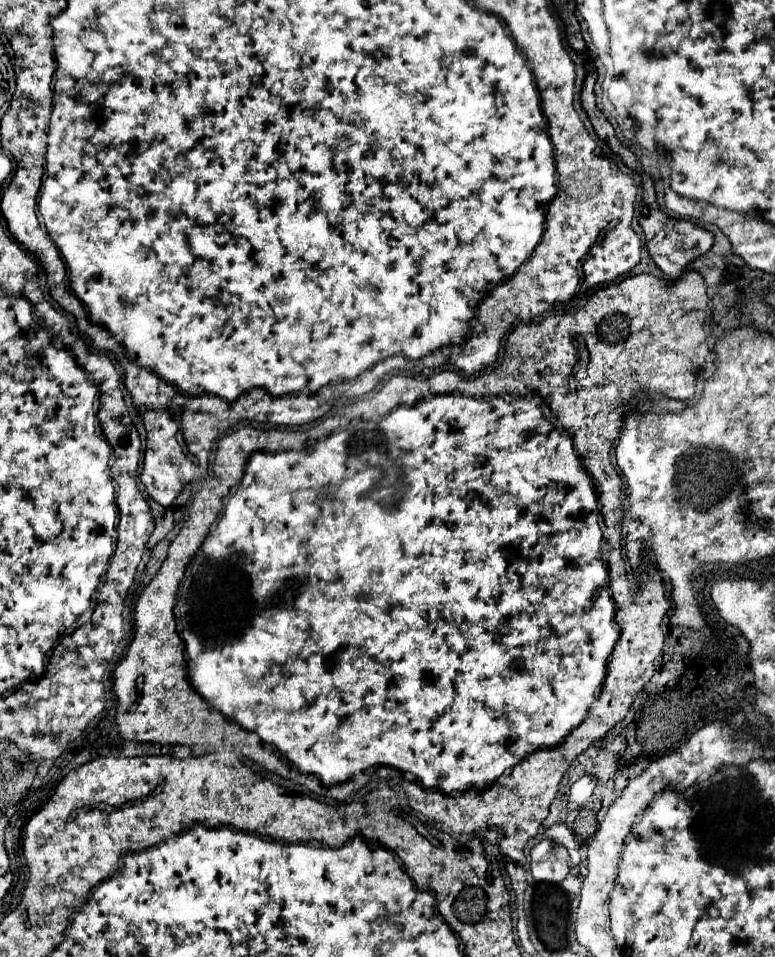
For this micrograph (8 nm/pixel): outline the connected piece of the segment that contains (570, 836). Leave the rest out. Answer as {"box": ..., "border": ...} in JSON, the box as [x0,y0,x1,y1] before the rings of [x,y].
{"box":[544,823,582,867],"border":[[[558,823],[558,825],[552,825],[552,827],[548,827],[546,831],[544,831],[544,837],[548,837],[548,839],[552,839],[552,841],[556,841],[556,843],[560,843],[560,845],[564,845],[568,851],[570,851],[570,865],[574,867],[574,865],[578,865],[580,861],[582,861],[582,855],[580,855],[580,851],[578,851],[578,841],[576,841],[576,835],[574,835],[574,831],[568,827],[568,825],[564,825],[564,823]]]}

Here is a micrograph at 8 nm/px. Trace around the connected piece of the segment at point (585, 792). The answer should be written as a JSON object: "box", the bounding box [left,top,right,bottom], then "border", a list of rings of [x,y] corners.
{"box":[570,775,596,807],"border":[[[592,775],[580,777],[580,779],[572,785],[572,789],[570,789],[570,805],[572,805],[572,807],[584,805],[584,803],[590,799],[594,787],[596,787],[596,777],[592,777]]]}

